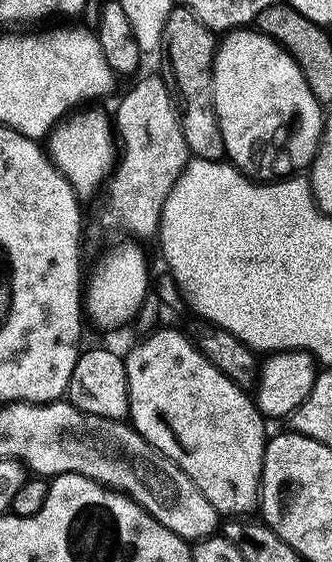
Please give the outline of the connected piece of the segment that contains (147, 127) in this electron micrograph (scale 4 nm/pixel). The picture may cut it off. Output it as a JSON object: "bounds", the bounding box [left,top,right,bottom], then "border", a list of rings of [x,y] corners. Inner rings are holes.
{"bounds":[100,77,190,243],"border":[[[160,77],[142,78],[114,112],[114,128],[122,152],[116,171],[106,186],[108,202],[104,205],[104,214],[100,219],[106,228],[125,233],[128,236],[125,238],[140,243],[145,243],[151,237],[153,240],[159,234],[166,201],[190,162],[186,135],[182,135],[180,126],[178,105],[169,82],[165,81]]]}

